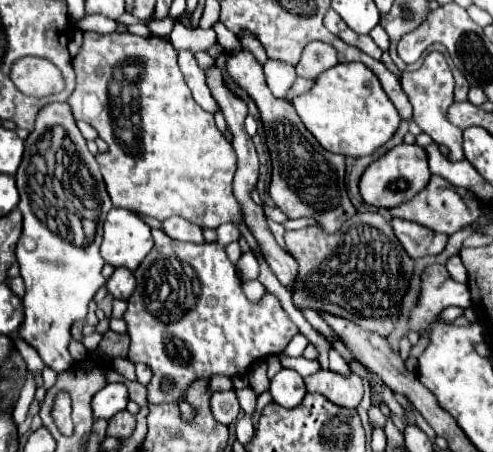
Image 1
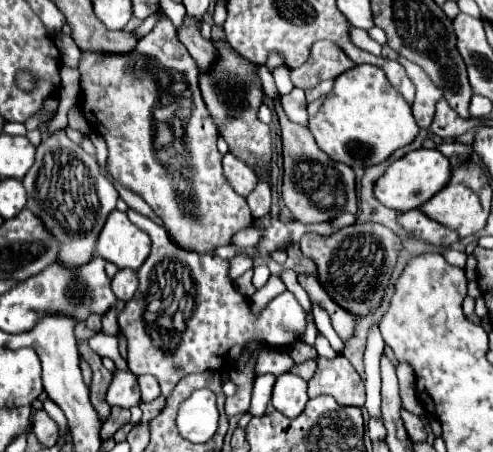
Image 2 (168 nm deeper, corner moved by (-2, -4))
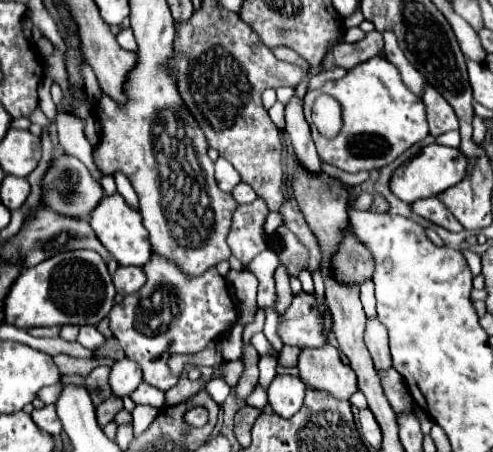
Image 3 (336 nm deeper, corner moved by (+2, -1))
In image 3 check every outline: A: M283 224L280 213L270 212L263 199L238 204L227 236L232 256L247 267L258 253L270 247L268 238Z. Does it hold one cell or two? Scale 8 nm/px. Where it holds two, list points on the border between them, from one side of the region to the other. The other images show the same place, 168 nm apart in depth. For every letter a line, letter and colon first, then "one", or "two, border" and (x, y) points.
A: two, border (269, 211), (262, 224), (263, 233), (267, 238)

